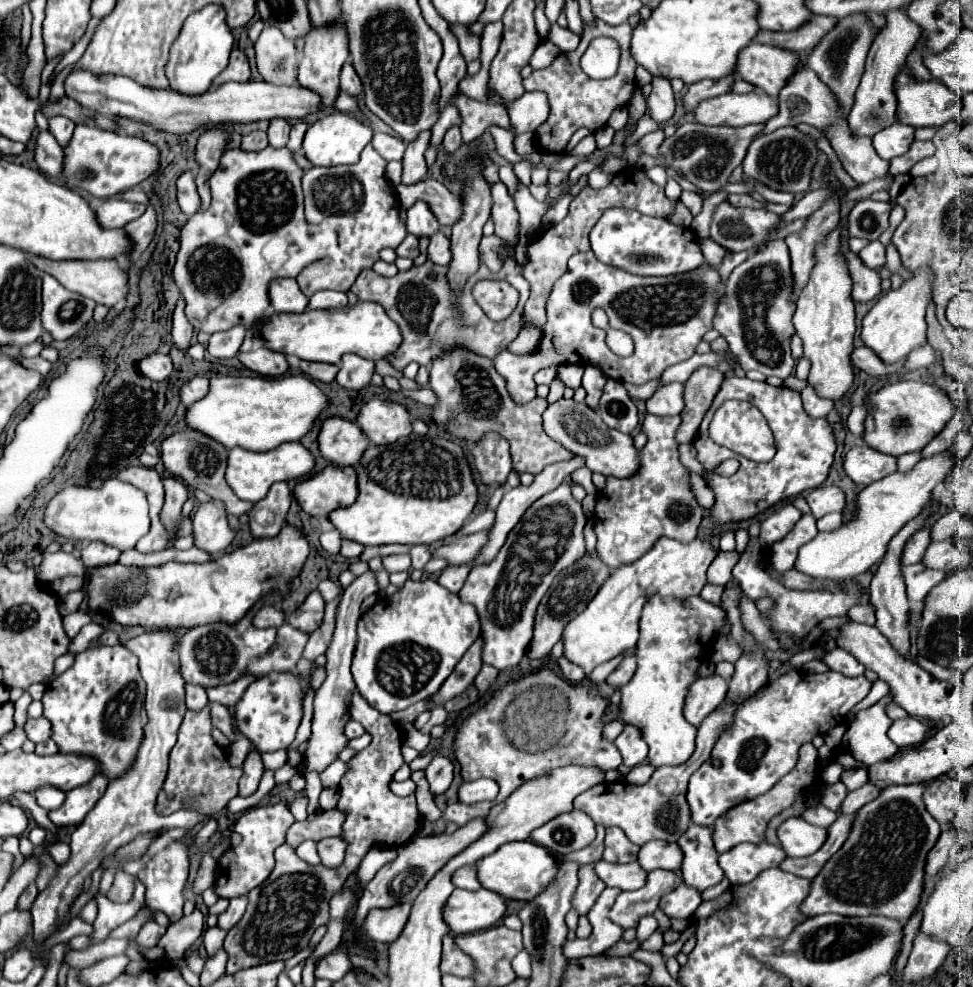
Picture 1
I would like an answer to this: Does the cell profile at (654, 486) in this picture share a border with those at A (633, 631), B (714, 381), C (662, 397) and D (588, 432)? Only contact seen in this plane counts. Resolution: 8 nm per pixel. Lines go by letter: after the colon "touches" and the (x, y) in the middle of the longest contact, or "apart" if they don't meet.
A: touches (653, 546)
B: touches (676, 431)
C: touches (663, 415)
D: touches (633, 474)

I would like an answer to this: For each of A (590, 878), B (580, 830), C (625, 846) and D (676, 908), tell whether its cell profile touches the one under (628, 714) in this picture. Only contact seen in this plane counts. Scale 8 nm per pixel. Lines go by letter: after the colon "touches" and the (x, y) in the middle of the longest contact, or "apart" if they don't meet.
A: apart
B: apart
C: apart
D: apart

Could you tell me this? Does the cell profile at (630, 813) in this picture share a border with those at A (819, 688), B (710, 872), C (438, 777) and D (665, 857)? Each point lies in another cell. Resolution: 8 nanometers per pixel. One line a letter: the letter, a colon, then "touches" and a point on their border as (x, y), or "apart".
A: touches (705, 760)
B: touches (683, 832)
C: apart
D: touches (659, 839)

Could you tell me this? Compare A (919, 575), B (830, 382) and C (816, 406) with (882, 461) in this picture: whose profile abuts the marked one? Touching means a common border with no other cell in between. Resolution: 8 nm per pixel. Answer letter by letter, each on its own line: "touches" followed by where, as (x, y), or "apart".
A: apart
B: apart
C: apart

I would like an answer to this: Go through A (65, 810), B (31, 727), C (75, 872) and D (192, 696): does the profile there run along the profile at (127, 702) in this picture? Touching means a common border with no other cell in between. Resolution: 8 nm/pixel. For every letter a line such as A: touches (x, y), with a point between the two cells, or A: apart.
A: touches (105, 775)
B: touches (50, 724)
C: touches (144, 709)
D: apart

